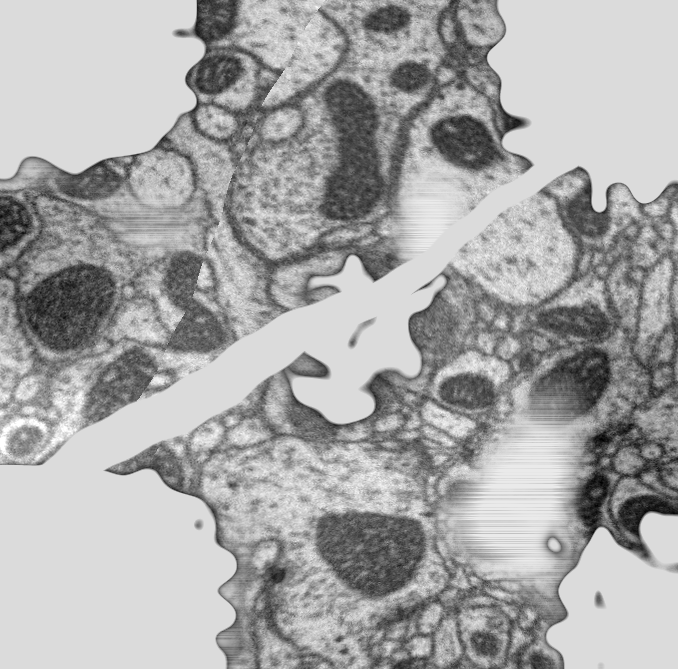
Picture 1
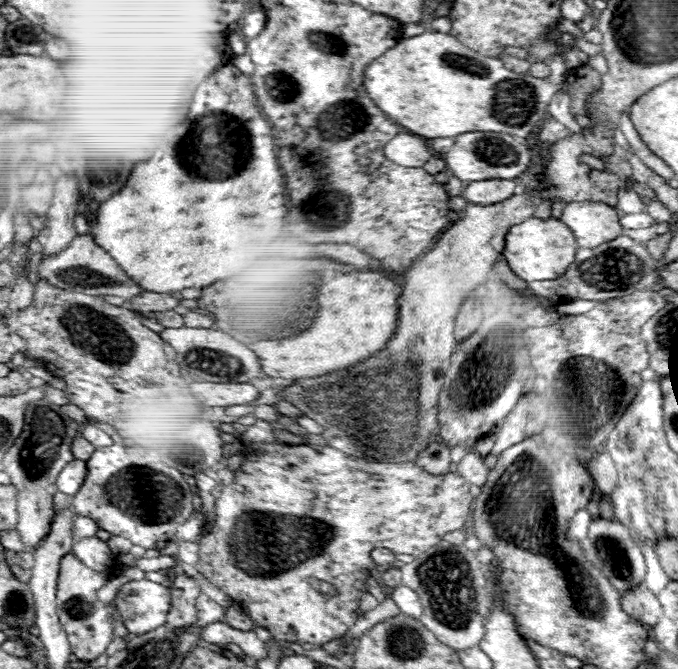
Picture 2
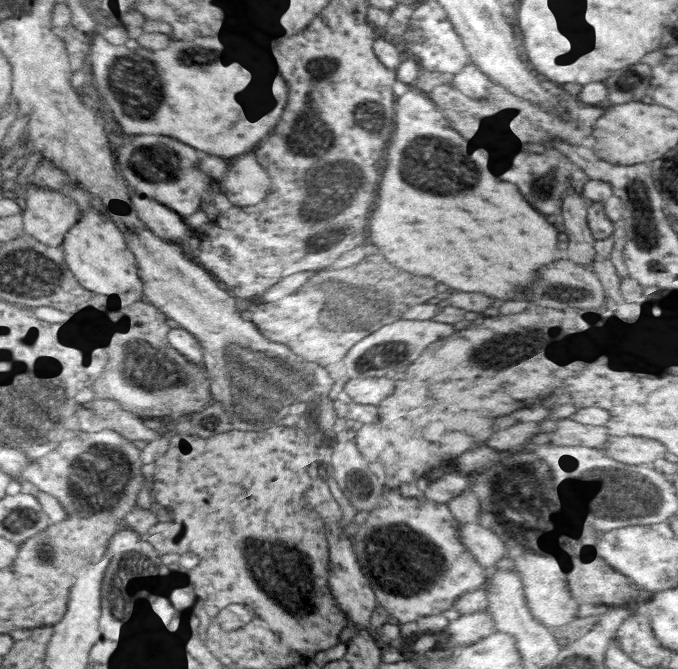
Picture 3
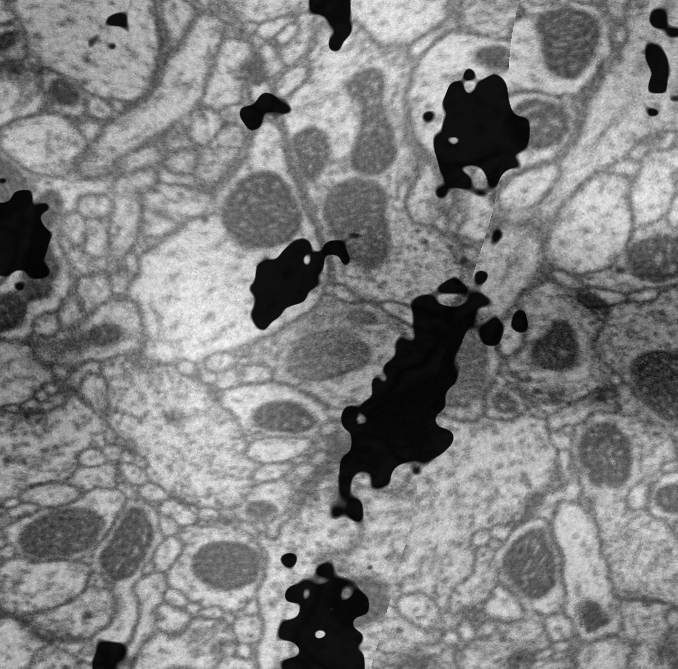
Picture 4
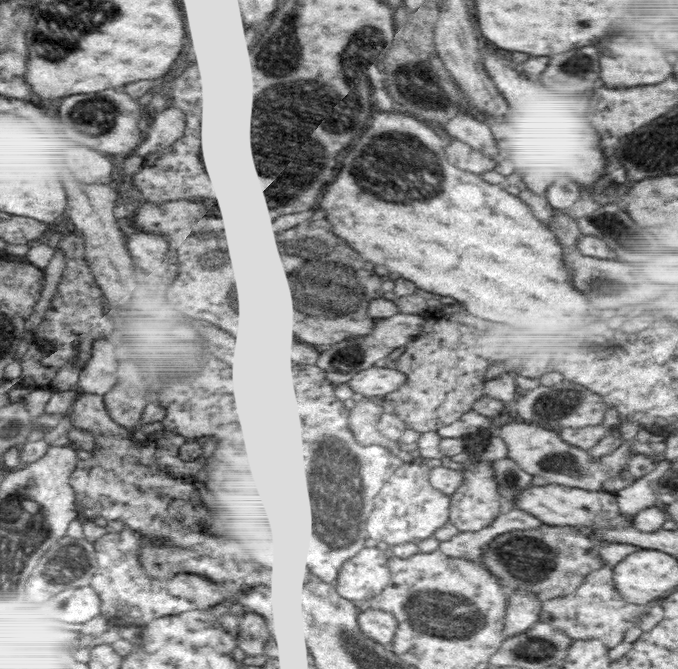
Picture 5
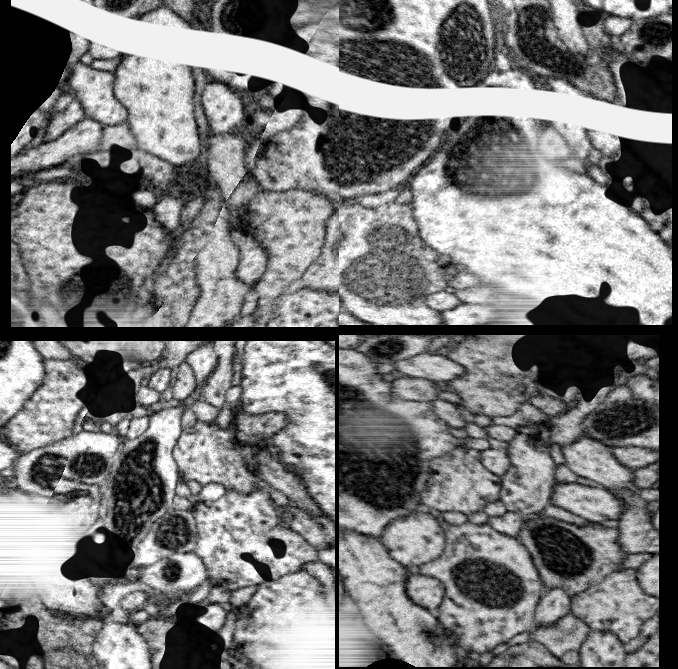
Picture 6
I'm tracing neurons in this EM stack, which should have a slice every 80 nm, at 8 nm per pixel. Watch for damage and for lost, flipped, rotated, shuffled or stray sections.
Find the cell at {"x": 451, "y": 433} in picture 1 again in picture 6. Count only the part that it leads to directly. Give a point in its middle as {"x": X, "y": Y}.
{"x": 433, "y": 367}

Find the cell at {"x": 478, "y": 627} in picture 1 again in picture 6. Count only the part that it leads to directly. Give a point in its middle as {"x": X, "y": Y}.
{"x": 425, "y": 592}

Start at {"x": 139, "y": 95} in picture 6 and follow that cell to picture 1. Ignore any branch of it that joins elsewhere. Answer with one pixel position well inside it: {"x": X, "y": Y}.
{"x": 160, "y": 179}

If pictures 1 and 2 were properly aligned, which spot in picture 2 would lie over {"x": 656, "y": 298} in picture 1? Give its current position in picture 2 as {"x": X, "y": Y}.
{"x": 20, "y": 246}

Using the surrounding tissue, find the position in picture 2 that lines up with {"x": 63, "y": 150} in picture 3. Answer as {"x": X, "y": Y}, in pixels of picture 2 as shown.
{"x": 585, "y": 168}

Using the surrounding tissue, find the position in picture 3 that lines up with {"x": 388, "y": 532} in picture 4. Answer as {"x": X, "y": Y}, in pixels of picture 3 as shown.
{"x": 267, "y": 497}

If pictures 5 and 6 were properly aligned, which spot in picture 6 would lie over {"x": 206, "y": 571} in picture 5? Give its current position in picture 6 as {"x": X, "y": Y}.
{"x": 301, "y": 535}

